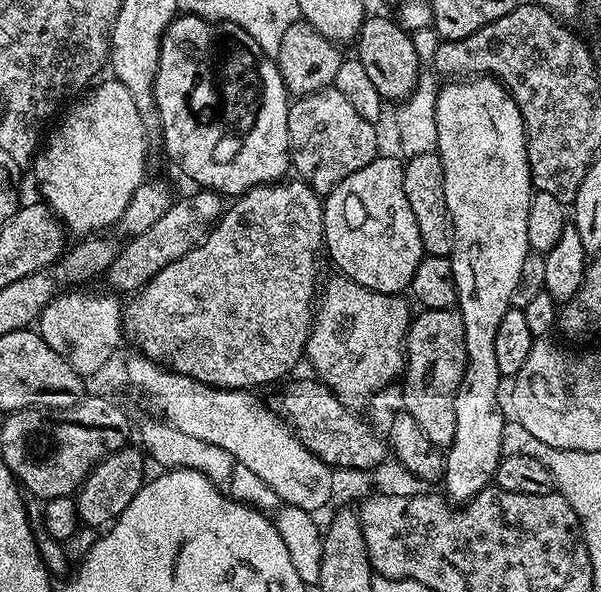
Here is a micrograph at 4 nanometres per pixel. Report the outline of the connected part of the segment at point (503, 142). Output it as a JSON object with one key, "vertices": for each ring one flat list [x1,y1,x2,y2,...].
{"vertices":[[476,77,467,83,444,83,439,86,435,117,437,145,440,155,446,205,452,219,452,266,456,284,456,305,464,320,466,367,458,395,454,399,454,439,444,454,443,492,454,503,472,500,490,485,502,456,502,431,506,417,500,414,498,358,494,356,494,338,506,311,512,308,514,287,522,275,522,263,529,255,526,219,530,215,530,199,534,192,526,155,526,131,518,103,500,81,493,77]]}

